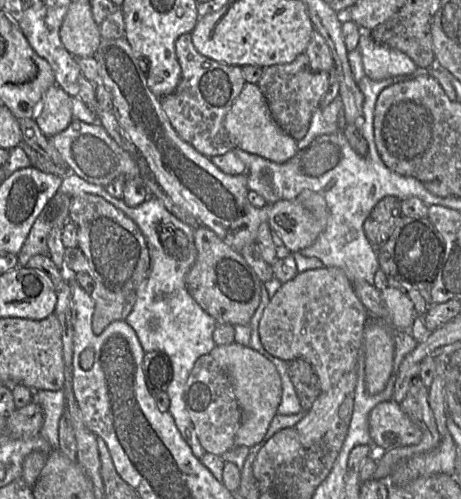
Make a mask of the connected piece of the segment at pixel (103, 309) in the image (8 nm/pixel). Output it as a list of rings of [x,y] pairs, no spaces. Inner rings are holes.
[[[96,283],[90,296],[95,303],[92,330],[99,335],[113,321],[126,319],[133,309],[137,292],[116,293]]]

